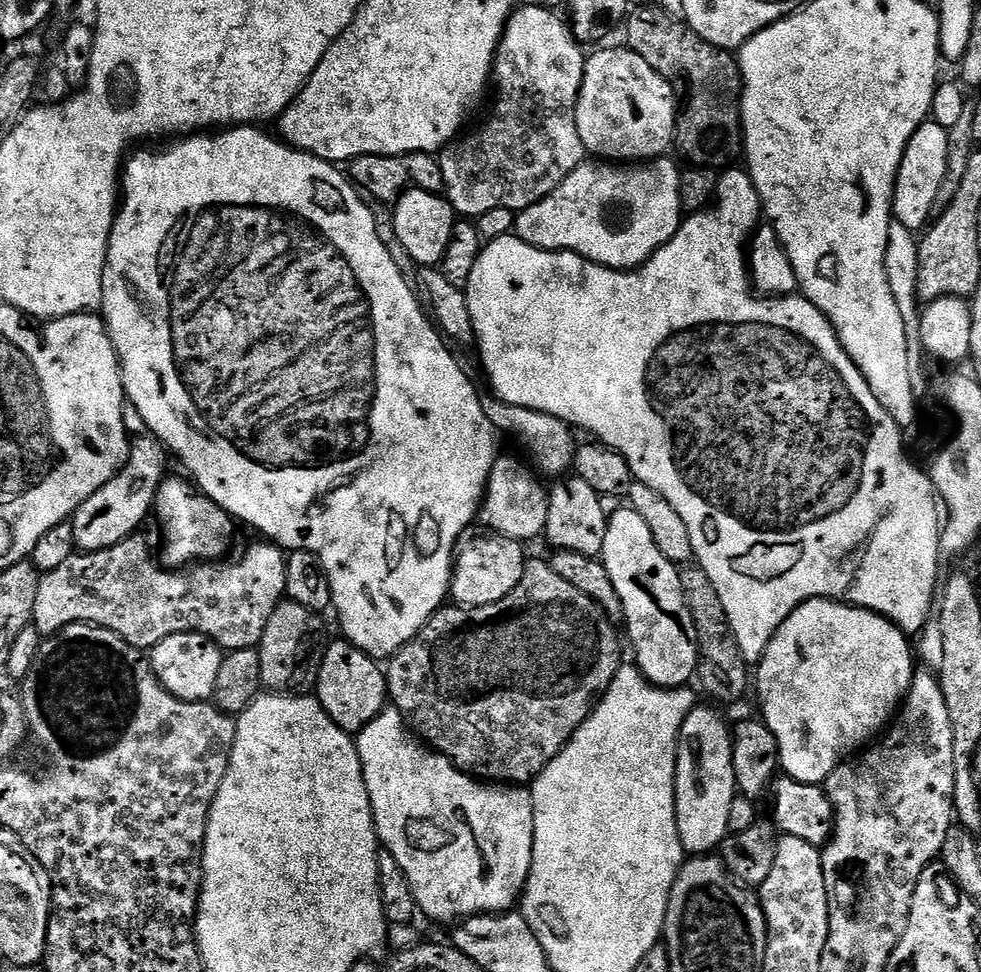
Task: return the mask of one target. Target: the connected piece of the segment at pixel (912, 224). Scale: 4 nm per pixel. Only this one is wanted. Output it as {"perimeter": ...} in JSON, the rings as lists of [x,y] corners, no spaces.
{"perimeter":[[[925,122],[912,135],[904,151],[896,175],[896,189],[892,195],[892,214],[895,223],[906,226],[911,232],[919,233],[929,223],[928,211],[931,213],[936,207],[936,191],[942,186],[948,173],[947,141],[946,128],[938,126],[935,122]]]}

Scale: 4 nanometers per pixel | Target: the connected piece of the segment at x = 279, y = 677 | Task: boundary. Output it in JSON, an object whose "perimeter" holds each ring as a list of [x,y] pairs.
{"perimeter":[[[289,599],[278,605],[274,614],[270,614],[270,622],[266,622],[266,630],[258,645],[262,685],[269,693],[307,696],[315,689],[326,647],[324,619],[321,613],[312,612]]]}

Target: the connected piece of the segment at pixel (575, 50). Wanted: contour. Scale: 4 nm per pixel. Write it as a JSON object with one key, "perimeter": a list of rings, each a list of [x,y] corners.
{"perimeter":[[[528,4],[525,8],[523,6],[517,7],[508,17],[508,24],[505,25],[500,44],[496,48],[496,61],[492,63],[491,79],[494,81],[494,88],[496,84],[496,105],[492,108],[492,117],[481,128],[474,129],[469,136],[464,134],[453,140],[438,156],[444,179],[443,195],[457,214],[464,218],[475,218],[486,214],[486,210],[498,210],[499,208],[505,208],[514,213],[521,212],[534,206],[534,202],[546,198],[546,194],[553,192],[574,169],[585,163],[586,153],[582,146],[582,138],[578,138],[578,126],[576,125],[576,99],[582,86],[585,59],[585,49],[572,37],[571,27],[565,21],[563,24],[550,9],[539,8],[536,4]]]}

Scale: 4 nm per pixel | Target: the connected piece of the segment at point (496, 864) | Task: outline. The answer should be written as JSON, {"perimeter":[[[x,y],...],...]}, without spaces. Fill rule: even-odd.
{"perimeter":[[[385,706],[376,718],[355,737],[356,749],[364,767],[366,790],[372,803],[372,817],[376,823],[376,834],[383,847],[394,854],[394,862],[402,866],[402,874],[406,874],[406,882],[410,882],[410,890],[414,890],[417,909],[424,912],[432,920],[452,920],[459,922],[470,916],[499,914],[517,907],[521,899],[524,883],[528,880],[534,850],[534,802],[532,793],[524,786],[505,786],[499,782],[481,782],[466,772],[453,766],[445,756],[428,747],[414,735],[411,728],[402,718],[398,709]]]}

